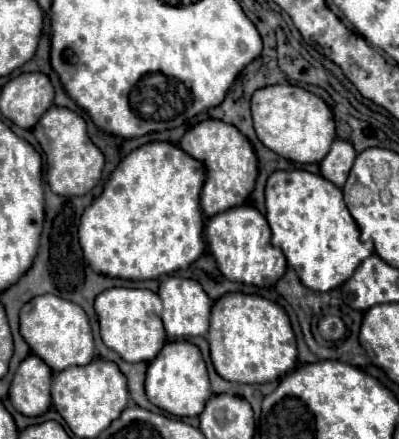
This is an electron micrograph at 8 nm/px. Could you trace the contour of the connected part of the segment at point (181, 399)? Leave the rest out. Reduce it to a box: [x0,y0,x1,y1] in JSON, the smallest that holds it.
[145,340,211,416]

